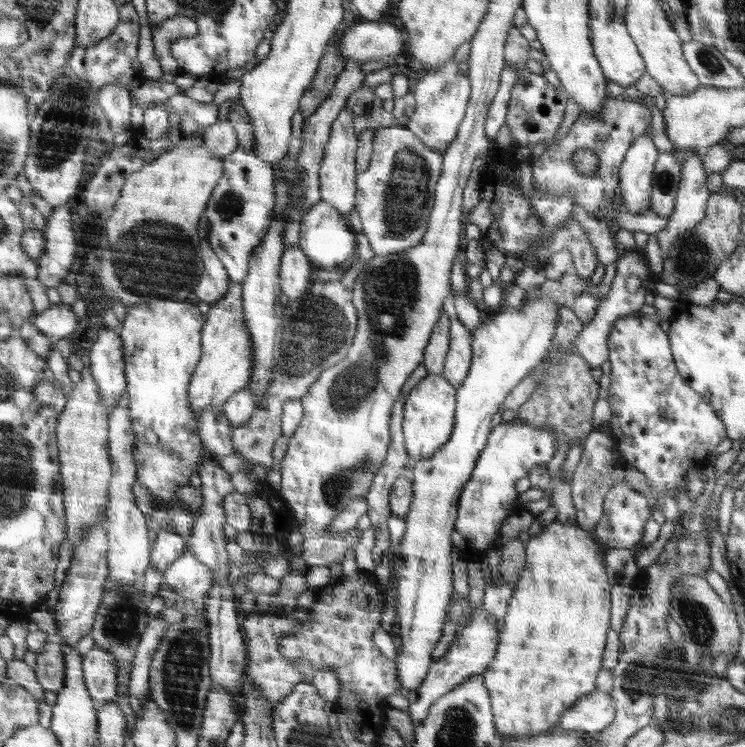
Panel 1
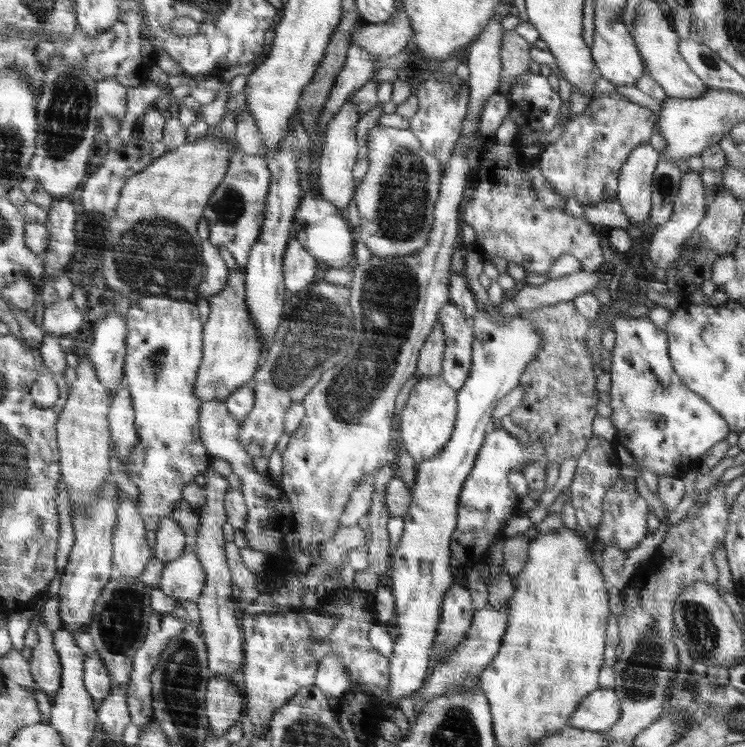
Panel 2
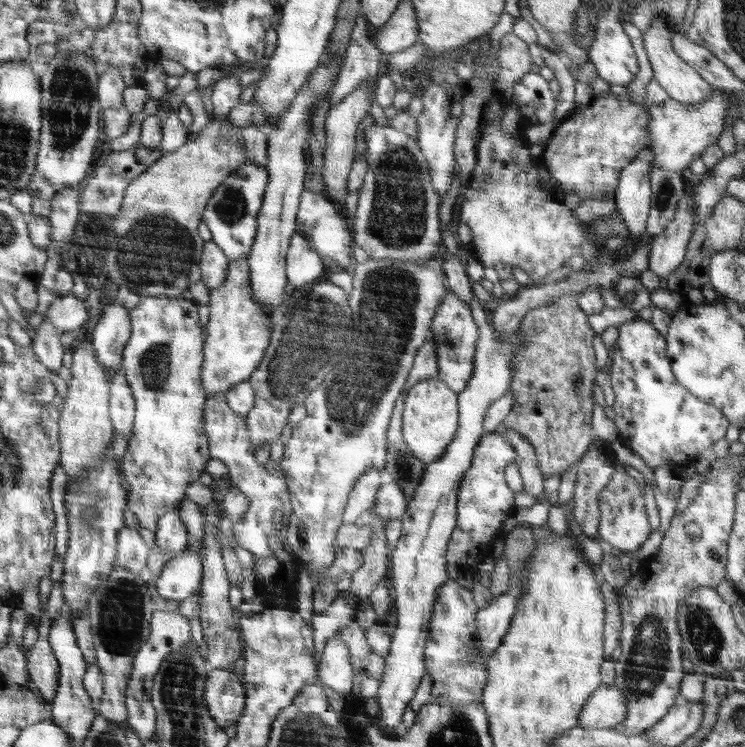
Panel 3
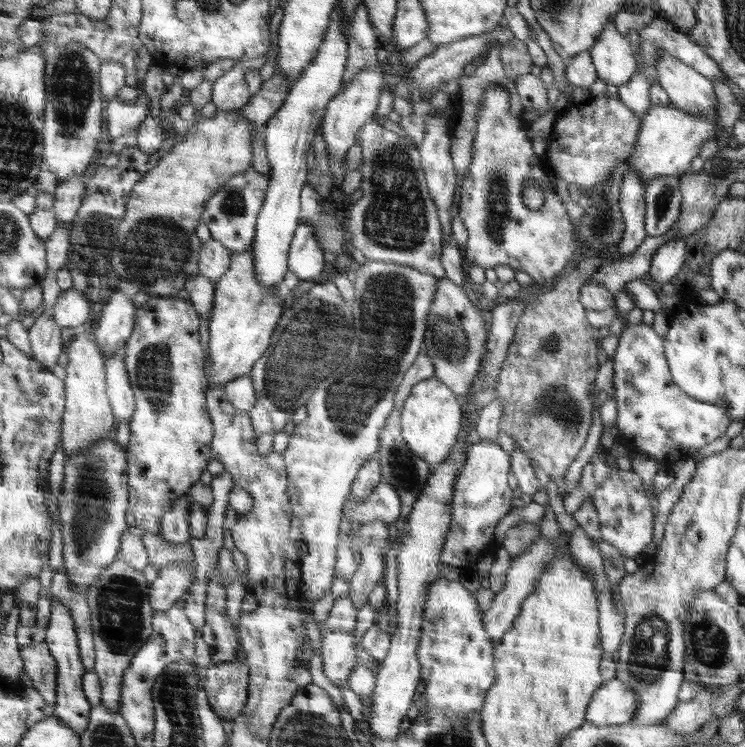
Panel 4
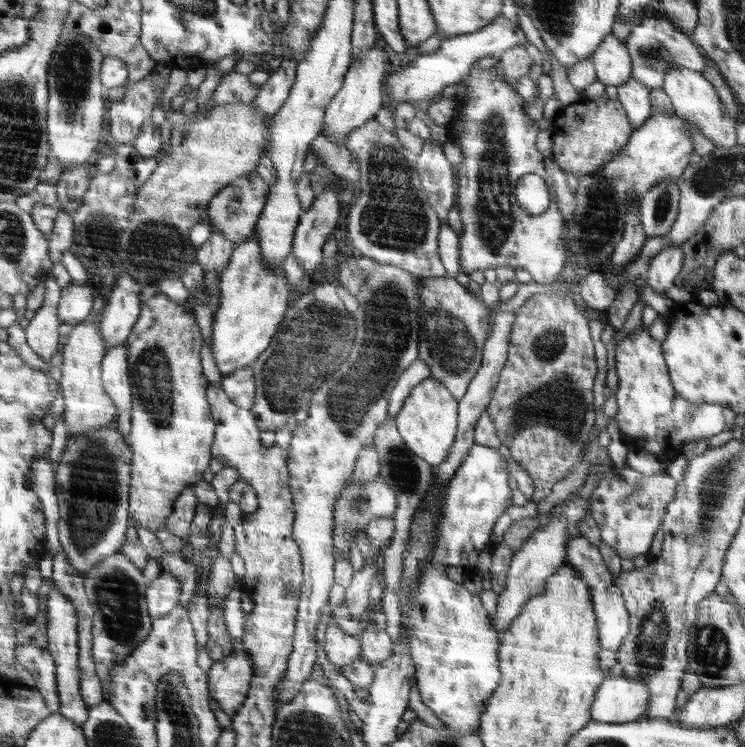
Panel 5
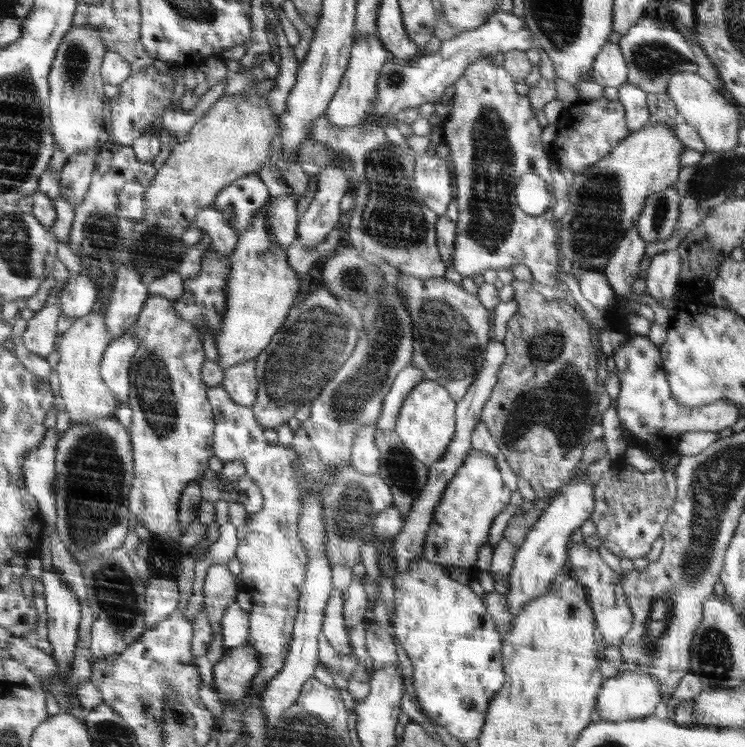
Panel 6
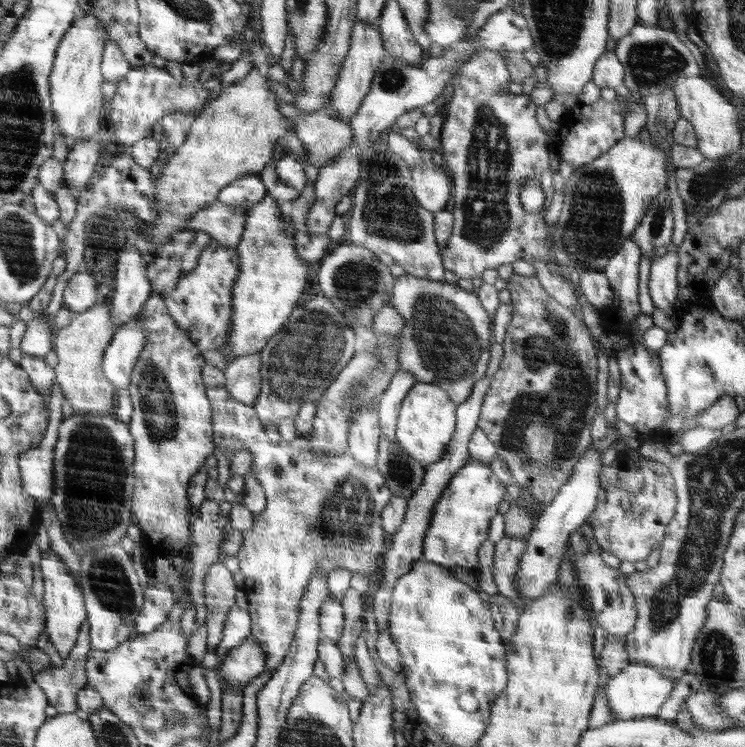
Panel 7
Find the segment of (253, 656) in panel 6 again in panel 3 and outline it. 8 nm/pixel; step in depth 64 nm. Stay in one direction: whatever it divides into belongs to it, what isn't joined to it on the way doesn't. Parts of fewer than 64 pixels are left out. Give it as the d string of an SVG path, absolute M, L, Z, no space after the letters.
M215 668L207 672L204 700L209 715L218 726L225 728L235 724L244 710L242 678L234 674L234 668Z

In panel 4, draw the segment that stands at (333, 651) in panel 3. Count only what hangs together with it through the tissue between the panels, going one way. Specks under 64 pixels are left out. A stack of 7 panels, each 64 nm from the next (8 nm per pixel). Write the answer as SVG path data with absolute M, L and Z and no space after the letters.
M342 631L327 632L322 639L324 674L340 688L349 682L348 675L357 663L357 642L352 633Z

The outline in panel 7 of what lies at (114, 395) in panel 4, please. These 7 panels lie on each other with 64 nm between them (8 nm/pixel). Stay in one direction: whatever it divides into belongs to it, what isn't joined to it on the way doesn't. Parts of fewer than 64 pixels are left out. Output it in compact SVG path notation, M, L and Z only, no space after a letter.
M138 317L122 324L107 347L103 358L103 370L117 389L129 388L134 365L144 349L144 331Z

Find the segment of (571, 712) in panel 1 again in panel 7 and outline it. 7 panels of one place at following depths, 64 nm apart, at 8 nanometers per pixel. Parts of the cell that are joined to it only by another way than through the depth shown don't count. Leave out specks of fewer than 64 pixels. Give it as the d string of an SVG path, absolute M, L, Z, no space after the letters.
M642 661L629 663L616 676L613 676L605 688L608 704L617 716L617 720L639 719L659 714L660 707L670 696L675 682L652 665Z

